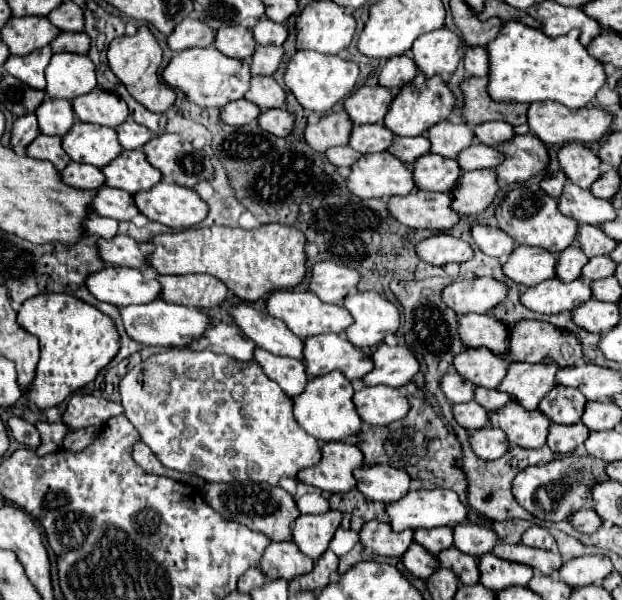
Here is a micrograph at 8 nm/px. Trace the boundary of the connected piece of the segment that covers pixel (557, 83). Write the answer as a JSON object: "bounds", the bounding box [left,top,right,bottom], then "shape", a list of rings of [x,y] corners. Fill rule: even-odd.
{"bounds":[488,22,606,108],"shape":[[[506,22],[496,40],[488,44],[490,52],[490,82],[488,94],[496,102],[544,102],[556,100],[568,108],[584,108],[594,100],[596,92],[606,84],[606,72],[584,46],[578,42],[580,30],[570,30],[564,36],[548,38],[542,30],[522,22]]]}

